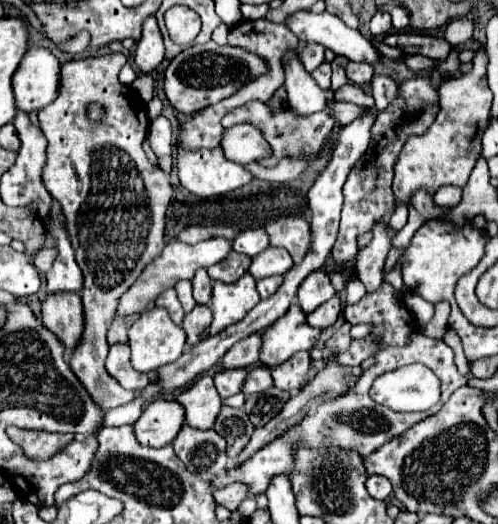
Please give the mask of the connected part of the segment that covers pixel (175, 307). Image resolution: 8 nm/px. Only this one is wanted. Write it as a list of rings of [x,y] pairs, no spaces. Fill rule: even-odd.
[[[174,289],[164,291],[164,293],[156,299],[156,305],[158,305],[158,307],[168,309],[170,319],[172,319],[176,325],[182,325],[184,311],[182,311],[182,305],[180,305],[180,301],[178,301],[178,297],[176,297],[176,291],[174,291]]]

